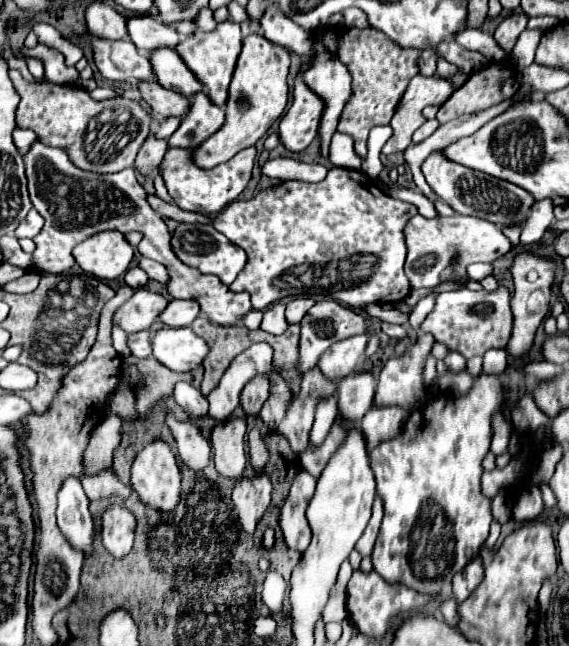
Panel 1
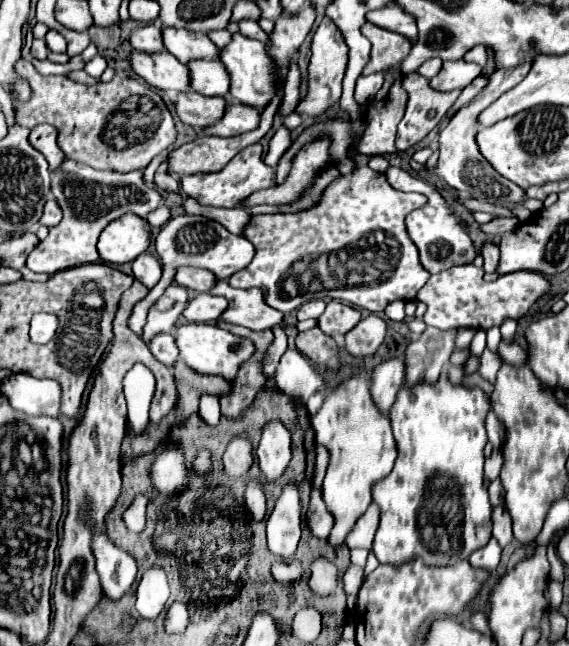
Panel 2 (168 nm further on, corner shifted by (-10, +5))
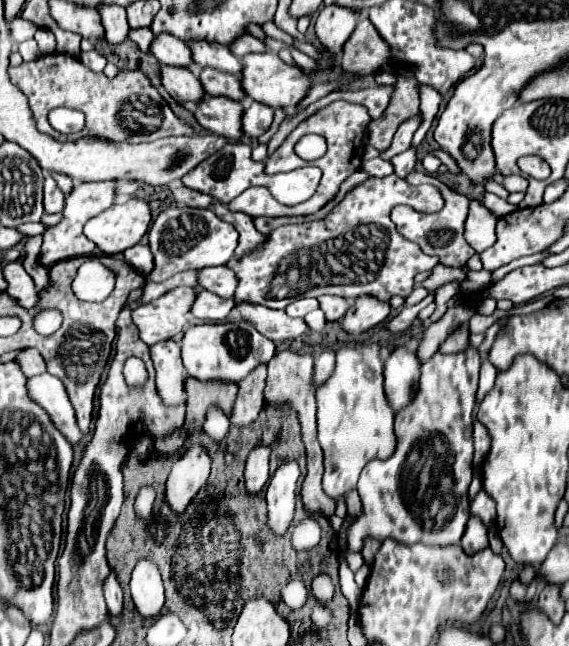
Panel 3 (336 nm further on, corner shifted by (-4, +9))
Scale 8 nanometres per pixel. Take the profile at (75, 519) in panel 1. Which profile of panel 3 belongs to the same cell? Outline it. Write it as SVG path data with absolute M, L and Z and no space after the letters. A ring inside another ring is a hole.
M110 569L110 575L104 581L104 595L106 595L106 603L108 603L108 613L112 617L118 617L124 607L122 607L122 587L118 583L114 569Z

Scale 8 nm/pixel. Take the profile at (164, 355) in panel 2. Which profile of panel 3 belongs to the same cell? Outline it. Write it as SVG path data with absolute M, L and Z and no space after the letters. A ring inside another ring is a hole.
M172 339L160 341L150 347L150 357L156 369L158 393L166 405L184 401L184 365L180 359L180 345Z

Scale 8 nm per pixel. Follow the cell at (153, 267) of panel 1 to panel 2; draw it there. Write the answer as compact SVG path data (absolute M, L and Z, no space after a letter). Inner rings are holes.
M188 267L188 269L178 269L178 273L176 273L178 285L192 289L192 291L198 291L198 293L208 293L216 285L216 281L218 281L216 275L210 273L208 269Z

